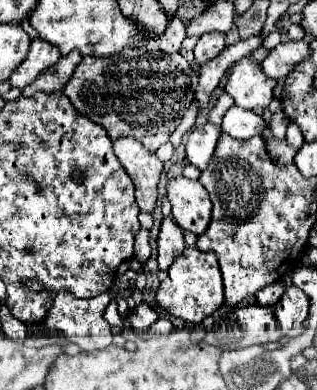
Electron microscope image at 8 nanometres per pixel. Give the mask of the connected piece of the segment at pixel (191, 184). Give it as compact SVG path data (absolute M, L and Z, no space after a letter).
M173 178L167 184L167 198L173 206L175 222L197 236L201 236L211 222L211 202L207 190L199 180Z

